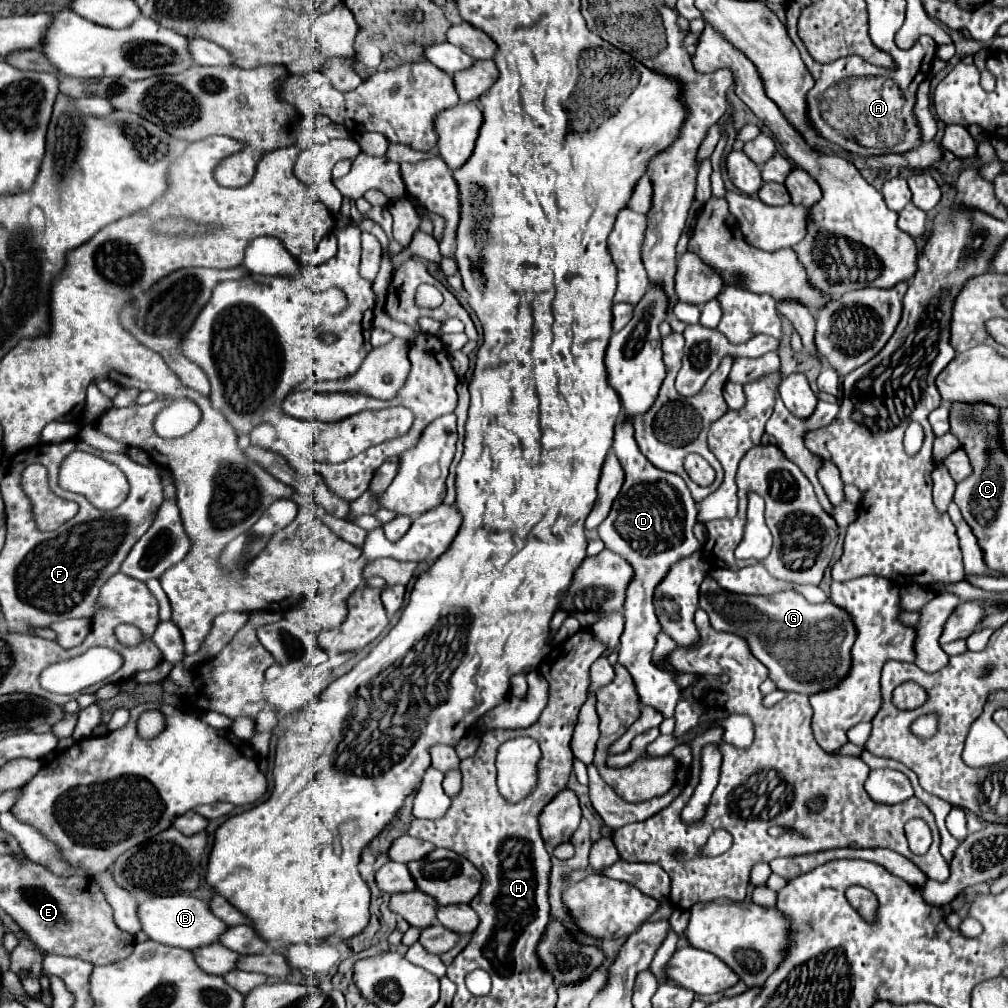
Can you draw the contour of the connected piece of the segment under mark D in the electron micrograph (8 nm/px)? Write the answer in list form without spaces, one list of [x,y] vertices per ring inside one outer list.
[[[626,417],[618,419],[612,449],[622,461],[622,467],[626,471],[626,481],[612,505],[610,515],[600,523],[598,535],[604,541],[606,549],[626,557],[626,561],[630,561],[630,565],[634,567],[634,581],[632,585],[628,585],[626,593],[626,609],[624,609],[626,623],[624,623],[624,633],[620,637],[618,661],[622,661],[622,665],[630,671],[640,701],[644,705],[658,709],[664,717],[672,717],[682,689],[676,685],[670,673],[660,671],[652,663],[656,635],[662,631],[654,611],[654,589],[666,577],[666,573],[676,561],[690,557],[700,549],[700,543],[692,531],[698,507],[690,495],[690,489],[678,475],[660,471],[646,457],[642,457],[634,439],[634,427],[630,419]]]

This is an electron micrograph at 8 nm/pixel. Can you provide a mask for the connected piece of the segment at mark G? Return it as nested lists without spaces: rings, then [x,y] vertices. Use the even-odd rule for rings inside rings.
[[[706,575],[704,581],[702,581],[702,585],[700,585],[700,607],[710,615],[710,623],[712,623],[714,629],[718,629],[718,631],[728,631],[728,633],[738,633],[740,637],[746,637],[746,641],[750,643],[752,655],[768,669],[768,677],[776,683],[776,687],[778,687],[780,691],[786,691],[786,693],[796,691],[796,693],[802,693],[802,695],[814,695],[814,693],[820,693],[820,691],[828,691],[828,689],[834,689],[834,687],[850,673],[850,669],[852,669],[852,653],[850,653],[850,651],[852,651],[852,645],[854,645],[854,639],[856,639],[856,625],[854,625],[854,621],[850,619],[850,613],[844,611],[842,607],[834,605],[832,601],[814,605],[814,603],[808,603],[800,593],[790,593],[790,591],[778,593],[778,597],[750,597],[750,595],[736,595],[736,593],[730,593],[730,591],[726,591],[726,589],[722,589],[710,575]]]

